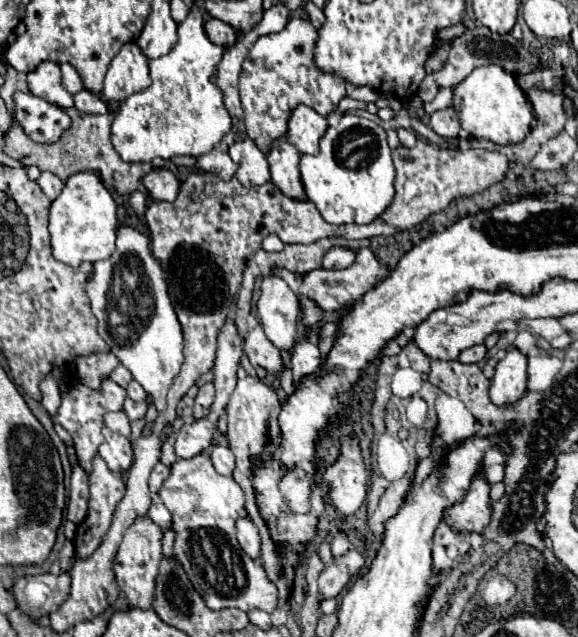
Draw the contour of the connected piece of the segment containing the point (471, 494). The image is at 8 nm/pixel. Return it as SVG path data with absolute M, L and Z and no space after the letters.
M480 470L464 500L452 504L444 510L444 522L454 532L484 532L492 518L492 498L490 498L490 484L486 474Z

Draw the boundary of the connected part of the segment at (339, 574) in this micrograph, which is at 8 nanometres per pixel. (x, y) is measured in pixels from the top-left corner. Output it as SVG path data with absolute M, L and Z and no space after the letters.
M350 550L344 556L336 558L334 564L326 566L324 572L320 574L320 596L322 598L338 596L350 582L350 578L360 572L364 562L366 560L358 550Z

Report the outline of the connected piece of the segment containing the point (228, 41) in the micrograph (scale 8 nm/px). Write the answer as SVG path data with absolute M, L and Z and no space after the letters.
M210 18L210 20L204 24L204 28L206 28L208 38L210 38L214 44L220 44L220 46L226 46L226 48L228 48L228 46L232 46L234 40L236 40L234 28L232 28L230 24L218 20L218 18Z

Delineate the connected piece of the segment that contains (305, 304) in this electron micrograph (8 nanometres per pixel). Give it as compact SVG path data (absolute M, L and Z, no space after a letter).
M302 298L300 304L302 304L302 320L304 320L306 326L314 326L316 322L320 322L320 318L322 318L322 310L316 306L316 302Z

